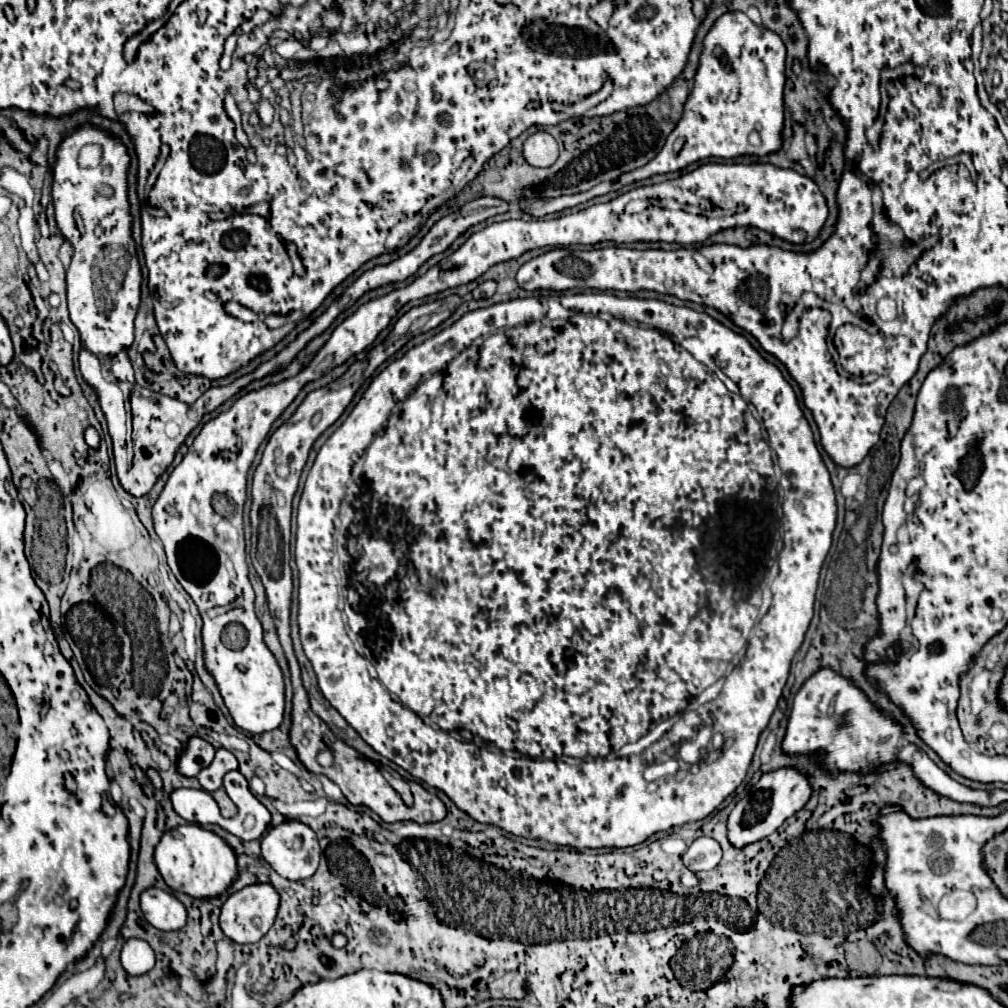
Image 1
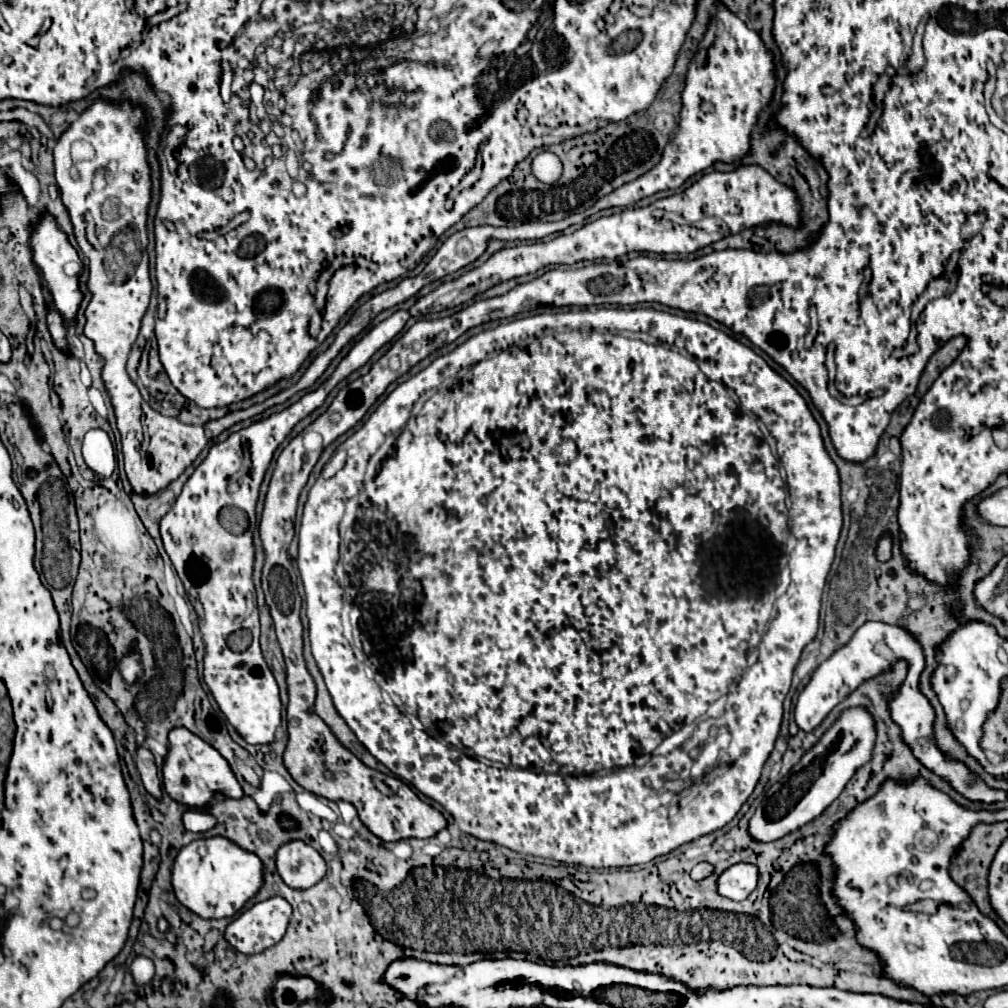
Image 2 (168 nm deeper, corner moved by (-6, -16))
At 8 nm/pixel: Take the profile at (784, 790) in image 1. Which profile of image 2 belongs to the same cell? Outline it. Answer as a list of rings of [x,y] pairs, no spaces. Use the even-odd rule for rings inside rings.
[[[864,708],[846,710],[820,738],[820,742],[802,756],[792,772],[768,788],[764,800],[750,818],[750,836],[756,842],[774,842],[818,818],[840,796],[856,768],[870,760],[874,740],[876,732],[872,716]]]

